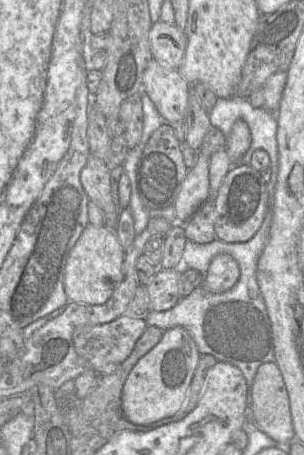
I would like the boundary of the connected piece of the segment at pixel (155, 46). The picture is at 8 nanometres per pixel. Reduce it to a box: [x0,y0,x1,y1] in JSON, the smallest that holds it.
[149,21,187,69]

